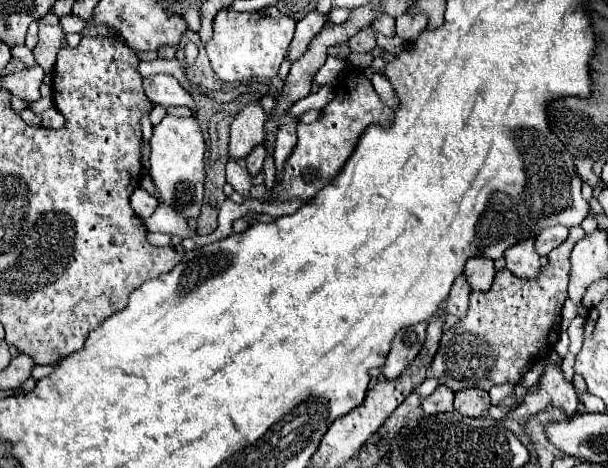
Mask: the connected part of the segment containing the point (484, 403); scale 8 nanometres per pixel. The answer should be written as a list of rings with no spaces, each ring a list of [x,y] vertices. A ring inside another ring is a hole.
[[[478,387],[458,391],[454,399],[454,409],[464,413],[466,417],[484,417],[490,409],[490,395],[488,391]]]

